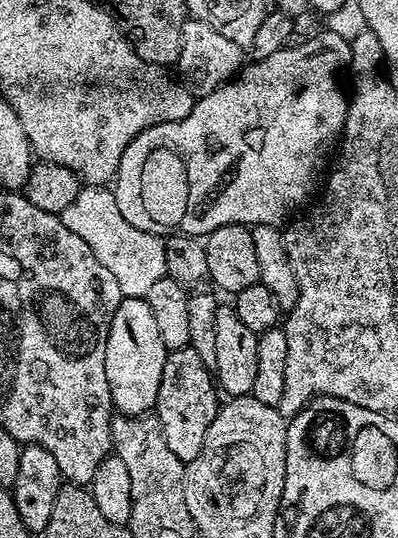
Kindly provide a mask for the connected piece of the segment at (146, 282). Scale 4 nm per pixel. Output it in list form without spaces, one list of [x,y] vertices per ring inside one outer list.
[[[100,184],[85,185],[58,217],[70,232],[82,236],[82,240],[90,244],[94,256],[114,272],[114,280],[118,280],[123,297],[144,298],[150,287],[167,275],[165,239],[151,230],[134,228],[134,224],[118,212],[116,196],[111,189]]]

